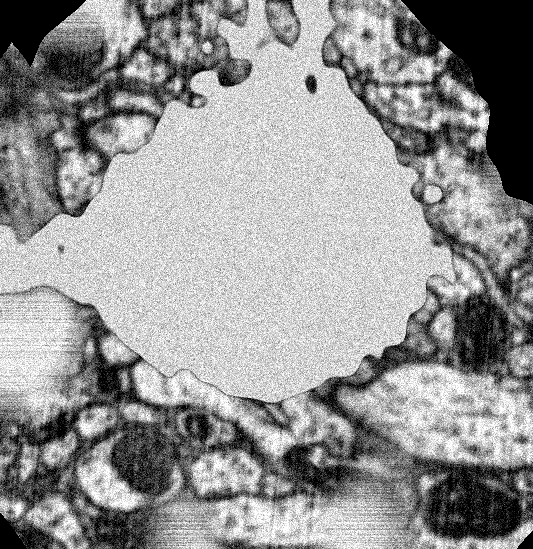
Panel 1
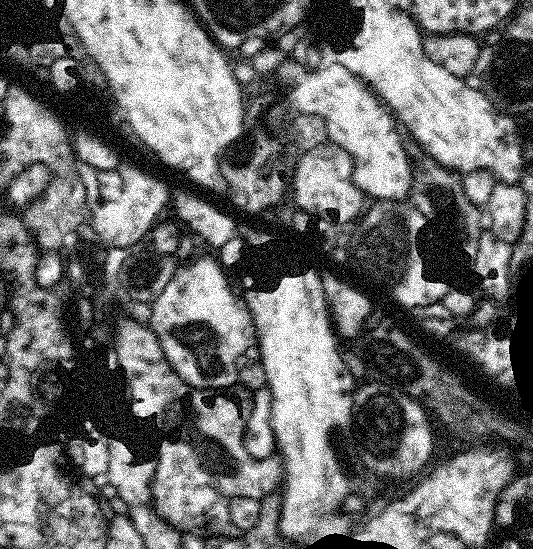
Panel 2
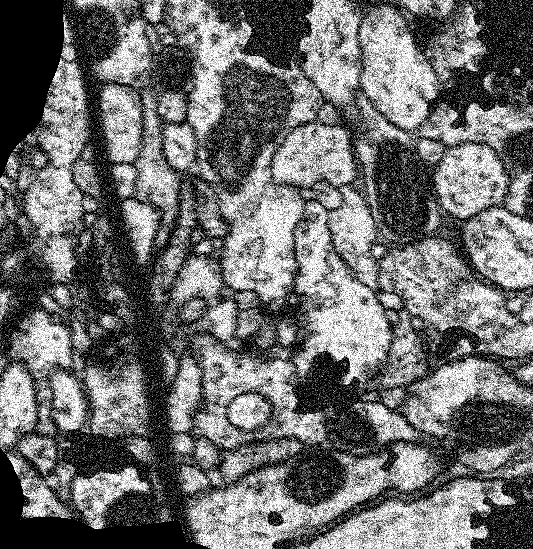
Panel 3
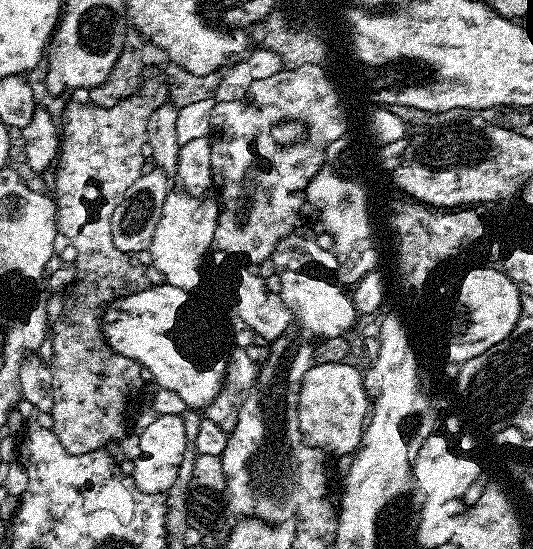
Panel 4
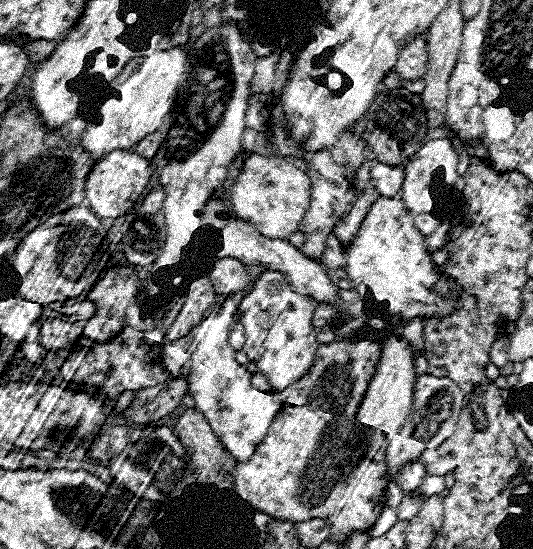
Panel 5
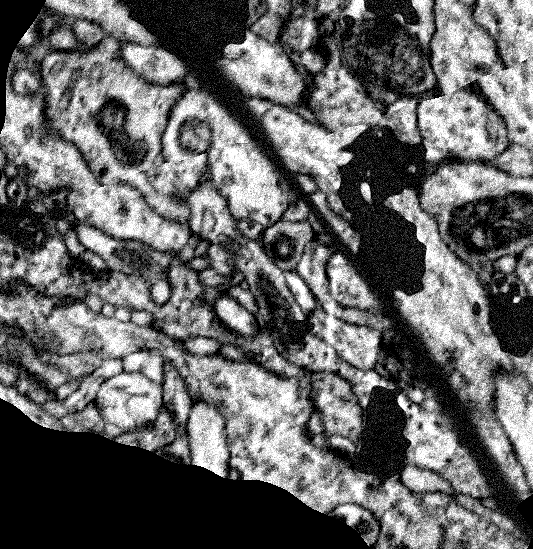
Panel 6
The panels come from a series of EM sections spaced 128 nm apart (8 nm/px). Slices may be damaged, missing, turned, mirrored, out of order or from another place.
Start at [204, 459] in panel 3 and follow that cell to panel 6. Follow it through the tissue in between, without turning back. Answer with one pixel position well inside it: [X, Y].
[89, 36]

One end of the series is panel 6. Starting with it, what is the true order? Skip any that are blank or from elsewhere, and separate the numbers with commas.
6, 2, 1, 5, 4, 3

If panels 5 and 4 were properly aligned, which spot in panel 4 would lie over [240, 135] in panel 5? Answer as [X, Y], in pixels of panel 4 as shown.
[356, 466]

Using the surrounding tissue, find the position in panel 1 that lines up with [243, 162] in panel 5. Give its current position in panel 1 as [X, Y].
[341, 425]

